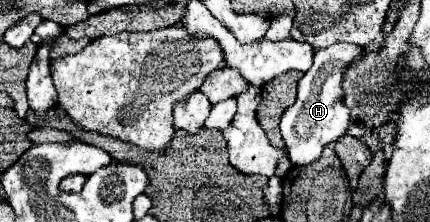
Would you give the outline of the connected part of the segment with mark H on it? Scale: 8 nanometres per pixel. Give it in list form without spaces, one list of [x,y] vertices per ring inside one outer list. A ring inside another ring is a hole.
[[[332,45],[314,51],[314,63],[298,83],[298,97],[292,107],[288,107],[280,121],[282,139],[286,151],[294,165],[308,165],[316,161],[324,145],[338,141],[350,125],[350,109],[342,103],[342,79],[348,65],[364,53],[358,45]]]

